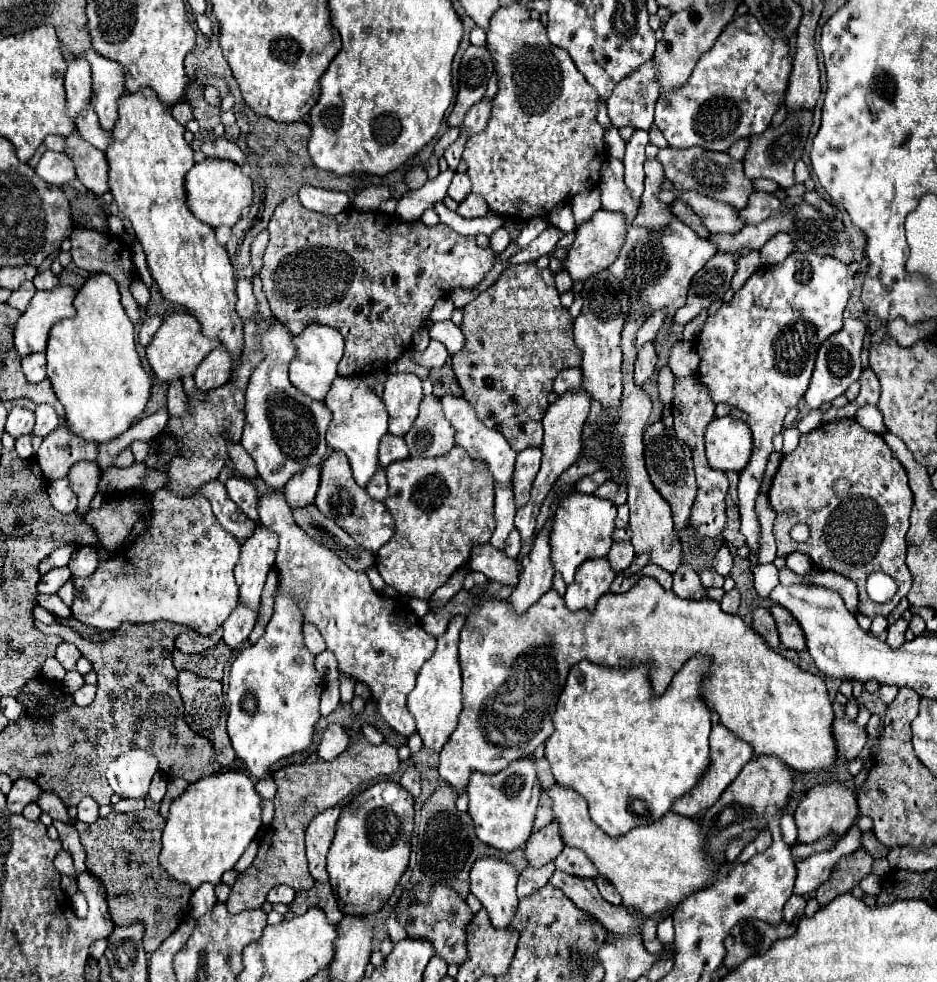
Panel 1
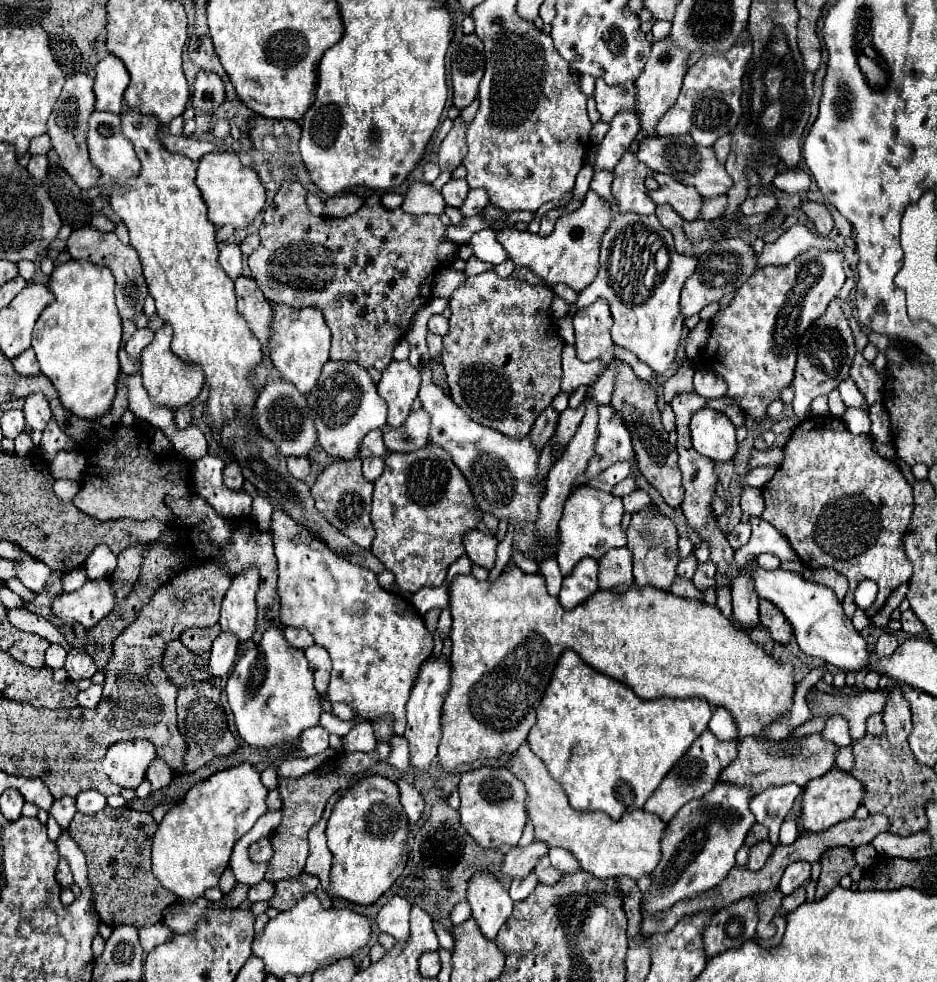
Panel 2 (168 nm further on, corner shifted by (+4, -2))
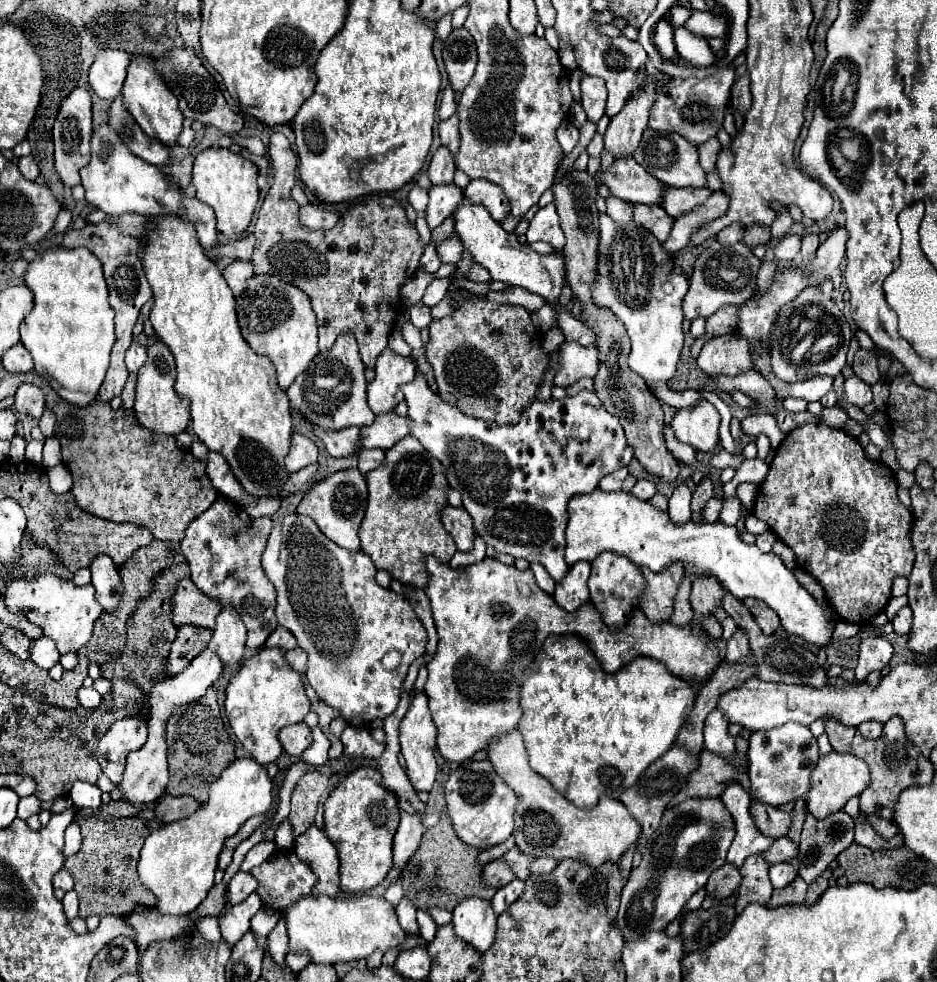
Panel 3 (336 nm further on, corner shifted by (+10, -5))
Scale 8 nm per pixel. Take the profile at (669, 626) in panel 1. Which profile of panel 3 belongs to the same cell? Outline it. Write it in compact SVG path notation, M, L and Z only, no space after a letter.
M426 556L424 564L430 576L424 590L440 638L436 654L426 664L428 680L424 692L438 728L438 750L444 760L458 764L470 760L492 738L518 726L522 718L518 704L520 676L532 664L550 632L584 636L606 672L618 672L620 662L632 662L634 656L650 656L664 662L682 680L696 678L706 682L718 666L716 642L706 636L694 636L690 626L654 624L642 610L634 610L622 632L610 632L592 604L584 604L576 612L562 610L550 594L538 588L530 570L518 570L494 558L452 568L434 556Z

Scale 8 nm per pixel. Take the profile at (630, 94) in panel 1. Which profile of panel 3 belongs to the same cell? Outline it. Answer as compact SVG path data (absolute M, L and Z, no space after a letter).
M584 74L582 82L580 82L580 92L582 92L582 108L588 116L588 120L598 122L604 116L604 106L606 106L604 80L598 76Z

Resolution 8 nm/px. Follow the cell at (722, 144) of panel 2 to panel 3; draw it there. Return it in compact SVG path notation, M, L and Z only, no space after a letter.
M710 138L702 144L698 144L698 154L700 154L700 166L704 168L704 172L712 172L714 166L716 166L716 158L718 158L718 152L720 152L720 142L718 138Z

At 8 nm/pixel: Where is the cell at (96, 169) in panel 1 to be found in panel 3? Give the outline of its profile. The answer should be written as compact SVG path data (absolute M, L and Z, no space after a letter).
M74 88L70 96L62 102L56 122L54 122L54 164L60 180L66 186L80 184L80 168L90 162L90 138L92 138L92 110L90 94L86 88Z

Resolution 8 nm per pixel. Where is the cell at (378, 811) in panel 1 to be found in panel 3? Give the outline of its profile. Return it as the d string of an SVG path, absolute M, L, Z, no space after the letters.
M356 768L328 796L324 802L324 832L338 850L340 888L344 892L366 892L386 878L392 868L392 836L398 828L398 820L398 798L382 784L376 768Z

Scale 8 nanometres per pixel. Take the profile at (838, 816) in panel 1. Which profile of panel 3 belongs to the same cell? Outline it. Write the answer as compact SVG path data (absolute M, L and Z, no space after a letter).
M830 752L826 756L822 756L812 772L812 786L806 794L806 802L808 802L808 812L812 812L816 818L826 818L838 810L844 808L844 804L852 798L858 796L870 780L870 772L868 772L868 764L854 756L852 752Z

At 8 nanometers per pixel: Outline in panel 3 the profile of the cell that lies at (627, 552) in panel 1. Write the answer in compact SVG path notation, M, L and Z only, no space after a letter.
M602 552L598 558L592 560L592 572L588 578L590 588L590 602L602 614L604 624L610 630L622 630L630 620L630 612L636 608L640 594L644 592L646 580L636 564L626 560L626 556L616 556L614 552Z

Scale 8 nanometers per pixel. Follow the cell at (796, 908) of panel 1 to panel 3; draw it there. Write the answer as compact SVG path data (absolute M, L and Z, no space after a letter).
M798 876L792 884L782 890L774 890L768 906L784 906L784 904L804 904L808 884Z

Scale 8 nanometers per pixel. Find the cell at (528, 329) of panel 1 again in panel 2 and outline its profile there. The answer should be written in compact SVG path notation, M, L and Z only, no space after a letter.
M486 271L480 273L476 277L468 277L468 281L454 291L454 295L450 297L450 333L444 337L444 349L442 349L442 365L446 369L448 375L448 385L450 385L450 395L452 399L468 413L468 417L480 425L486 425L490 429L496 429L500 433L504 433L506 437L526 437L530 433L530 427L534 425L536 417L552 403L552 399L560 393L560 379L562 379L562 365L560 365L560 357L564 351L564 341L558 335L556 329L556 321L552 317L552 299L554 293L548 285L532 285L524 279L516 279L516 277L500 277L494 271Z

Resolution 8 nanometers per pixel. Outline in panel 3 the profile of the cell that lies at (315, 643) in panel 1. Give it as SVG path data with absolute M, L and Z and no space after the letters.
M278 626L266 640L266 646L268 648L282 648L282 650L294 650L296 648L296 638L292 632L288 632L286 628Z

